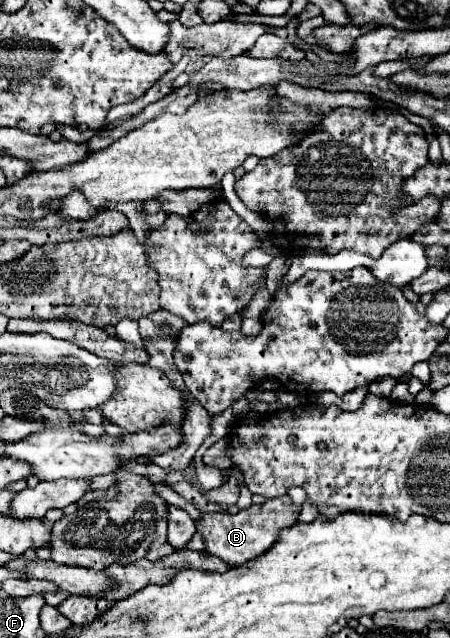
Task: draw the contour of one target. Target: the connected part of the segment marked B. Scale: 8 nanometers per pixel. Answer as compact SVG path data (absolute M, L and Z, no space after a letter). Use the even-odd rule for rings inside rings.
M283 495L279 499L269 499L265 505L251 505L249 509L239 511L237 515L203 513L203 519L197 521L197 533L205 537L207 553L217 555L233 565L243 565L253 557L259 557L265 551L269 551L277 543L281 529L293 527L297 523L299 513L301 505L295 505L289 495Z

